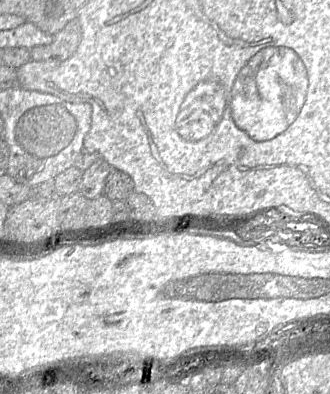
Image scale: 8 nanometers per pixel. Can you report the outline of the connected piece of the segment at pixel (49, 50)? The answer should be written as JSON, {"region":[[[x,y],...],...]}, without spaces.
{"region":[[[78,18],[69,21],[63,29],[53,36],[52,43],[34,46],[30,49],[32,60],[54,59],[63,61],[69,58],[77,49],[82,36]]]}

